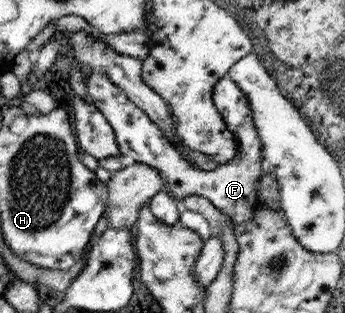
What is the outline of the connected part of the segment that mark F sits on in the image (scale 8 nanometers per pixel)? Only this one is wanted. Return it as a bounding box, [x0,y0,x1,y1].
[87,71,262,223]

